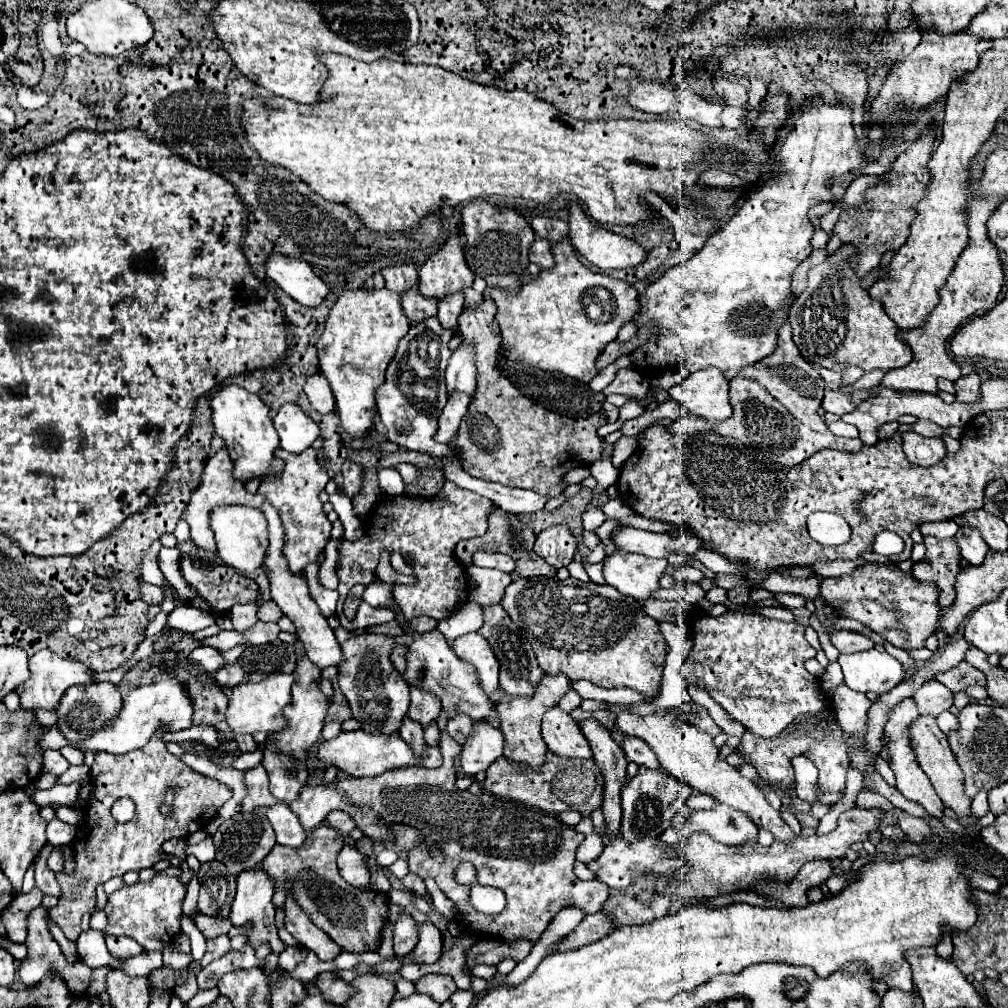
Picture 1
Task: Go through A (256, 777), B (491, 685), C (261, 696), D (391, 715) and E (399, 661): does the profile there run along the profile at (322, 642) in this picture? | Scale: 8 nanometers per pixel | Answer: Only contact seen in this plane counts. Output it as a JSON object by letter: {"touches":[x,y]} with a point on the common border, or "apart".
{"A":"apart","B":"apart","C":"apart","D":{"touches":[341,654]},"E":"apart"}

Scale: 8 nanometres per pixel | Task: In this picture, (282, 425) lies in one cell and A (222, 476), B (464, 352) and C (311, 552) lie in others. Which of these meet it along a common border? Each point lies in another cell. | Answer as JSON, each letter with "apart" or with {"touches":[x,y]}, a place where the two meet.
{"A":"apart","B":"apart","C":{"touches":[292,451]}}

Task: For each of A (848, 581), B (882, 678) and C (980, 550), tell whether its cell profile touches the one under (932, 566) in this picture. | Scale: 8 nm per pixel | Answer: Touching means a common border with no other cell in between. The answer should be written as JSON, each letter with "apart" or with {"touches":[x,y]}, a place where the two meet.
{"A":{"touches":[933,583]},"B":"apart","C":{"touches":[959,545]}}

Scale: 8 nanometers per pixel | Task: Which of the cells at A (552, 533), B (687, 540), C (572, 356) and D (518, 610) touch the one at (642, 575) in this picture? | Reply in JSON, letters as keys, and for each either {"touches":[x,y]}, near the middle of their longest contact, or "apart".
{"A":"apart","B":{"touches":[641,554]},"C":"apart","D":{"touches":[623,593]}}

